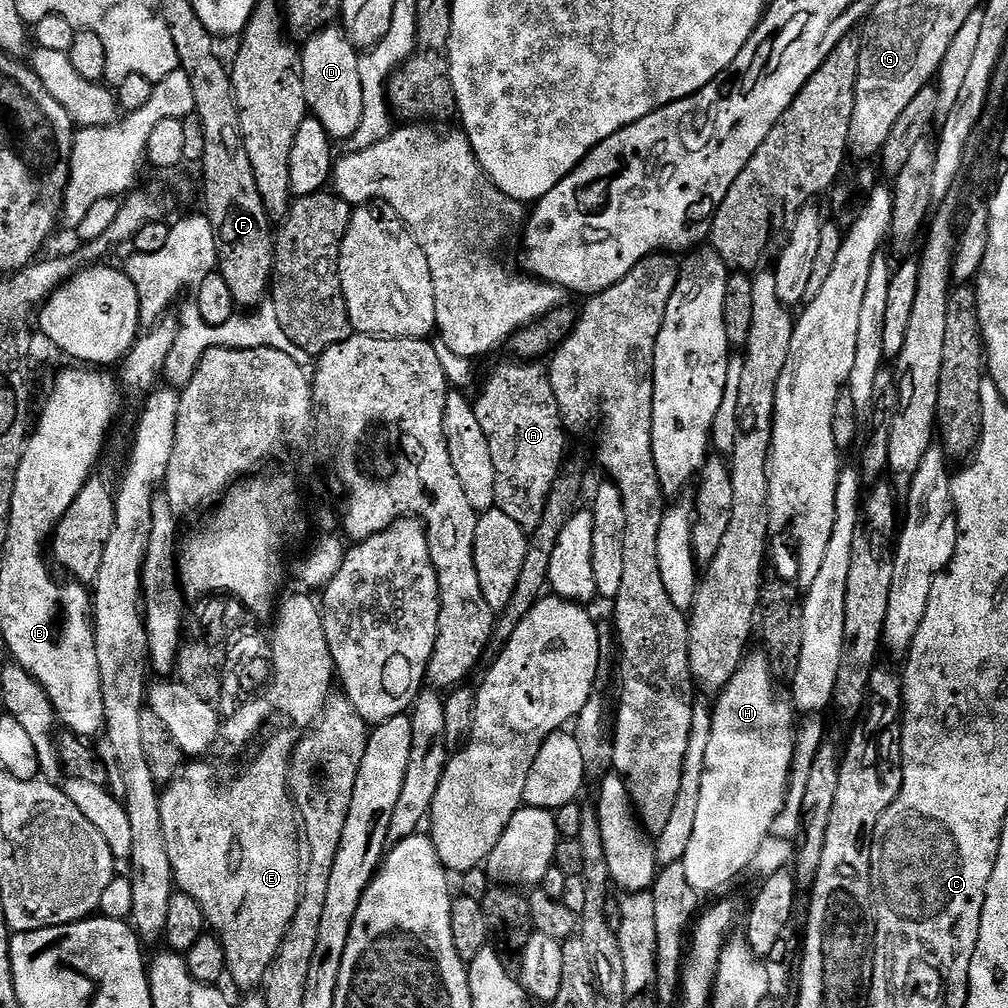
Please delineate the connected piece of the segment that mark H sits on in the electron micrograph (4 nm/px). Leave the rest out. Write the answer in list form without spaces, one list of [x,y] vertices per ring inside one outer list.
[[[749,651],[745,655],[744,663],[734,674],[724,691],[719,693],[717,704],[714,704],[712,714],[712,729],[710,730],[710,746],[706,749],[706,766],[702,770],[702,794],[698,794],[698,806],[694,814],[694,834],[690,834],[690,846],[686,846],[683,864],[686,868],[686,880],[693,887],[693,890],[699,894],[705,892],[716,892],[719,888],[724,888],[739,872],[747,873],[752,867],[752,859],[758,853],[758,848],[762,842],[771,836],[771,826],[774,825],[778,814],[781,814],[784,803],[787,802],[788,784],[791,778],[792,763],[794,762],[796,736],[798,729],[797,713],[793,705],[787,699],[780,700],[776,693],[778,681],[772,674],[772,668],[768,665],[768,657],[763,651]]]

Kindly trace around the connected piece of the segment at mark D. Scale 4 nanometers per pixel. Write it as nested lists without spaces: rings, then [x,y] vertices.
[[[329,26],[316,33],[302,48],[304,85],[309,113],[326,126],[336,142],[347,142],[362,122],[362,78],[358,78],[358,49],[339,27]]]

